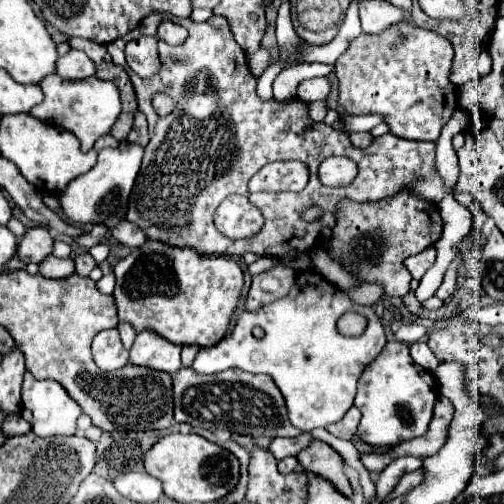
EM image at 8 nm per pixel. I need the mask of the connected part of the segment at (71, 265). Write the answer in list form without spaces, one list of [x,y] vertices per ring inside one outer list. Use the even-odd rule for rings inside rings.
[[[49,255],[41,265],[39,265],[39,273],[43,277],[49,277],[49,279],[63,279],[63,277],[69,277],[75,272],[75,262],[71,257],[57,258],[53,255]]]

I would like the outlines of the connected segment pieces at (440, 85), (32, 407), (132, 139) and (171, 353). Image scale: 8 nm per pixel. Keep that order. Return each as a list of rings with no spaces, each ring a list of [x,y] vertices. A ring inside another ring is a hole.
[[[413,23],[391,25],[381,35],[361,33],[357,39],[351,41],[347,53],[343,53],[335,63],[335,75],[341,87],[339,103],[351,115],[367,115],[367,113],[385,115],[391,133],[397,137],[407,137],[413,141],[437,141],[441,129],[445,127],[445,123],[451,119],[453,111],[459,105],[457,87],[449,79],[451,61],[453,61],[451,43],[433,31],[415,27]]]
[[[25,371],[21,401],[21,417],[31,425],[31,431],[35,435],[55,437],[55,435],[75,435],[77,433],[77,417],[81,415],[81,407],[69,397],[69,393],[59,383],[51,379],[39,381],[31,373]]]
[[[141,111],[135,113],[135,125],[127,137],[129,143],[135,143],[135,145],[141,145],[145,147],[149,143],[149,133],[147,133],[147,121],[145,121],[145,115]]]
[[[141,331],[137,333],[137,339],[133,343],[129,363],[175,373],[183,367],[181,347],[175,343],[167,343],[167,339],[161,339],[161,335],[155,335],[155,331]]]

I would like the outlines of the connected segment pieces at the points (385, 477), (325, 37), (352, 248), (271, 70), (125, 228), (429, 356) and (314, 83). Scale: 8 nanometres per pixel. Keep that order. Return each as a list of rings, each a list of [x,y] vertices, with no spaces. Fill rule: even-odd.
[[[397,457],[395,461],[391,461],[379,475],[377,479],[377,501],[381,503],[393,489],[395,485],[399,483],[399,479],[409,473],[409,471],[415,471],[423,465],[423,457]]]
[[[297,25],[295,27],[297,29],[297,35],[301,37],[301,39],[305,39],[307,43],[311,43],[311,45],[325,45],[325,43],[329,43],[335,35],[337,35],[337,27],[331,27],[329,31],[319,31],[319,33],[307,33],[305,29],[301,29],[301,25]],[[301,29],[301,31],[299,31]]]
[[[405,187],[397,195],[381,199],[381,201],[369,201],[369,203],[345,201],[345,203],[341,203],[341,209],[337,213],[337,225],[333,227],[333,235],[331,235],[333,251],[329,251],[329,253],[337,261],[341,261],[345,265],[345,269],[353,271],[363,281],[383,283],[387,297],[403,297],[409,291],[409,283],[411,283],[411,273],[407,271],[403,261],[409,255],[417,255],[419,251],[425,251],[427,247],[435,245],[441,237],[441,231],[443,231],[443,221],[441,221],[437,205],[417,197],[409,187]]]
[[[285,61],[283,63],[273,63],[259,77],[257,94],[261,99],[273,99],[272,84],[276,76],[281,72],[281,69],[283,69],[283,65],[285,65]]]
[[[129,221],[119,223],[119,227],[115,227],[111,231],[111,237],[115,237],[119,243],[123,243],[127,247],[139,247],[147,241],[143,231],[139,227],[135,227],[135,223],[129,223]]]
[[[417,341],[411,345],[411,357],[415,359],[415,363],[419,363],[425,371],[435,371],[435,367],[439,365],[437,357],[433,355],[433,351],[427,347],[425,341]]]
[[[327,77],[321,79],[307,79],[299,85],[297,95],[303,101],[319,101],[319,99],[327,99],[327,95],[331,93],[331,81]]]

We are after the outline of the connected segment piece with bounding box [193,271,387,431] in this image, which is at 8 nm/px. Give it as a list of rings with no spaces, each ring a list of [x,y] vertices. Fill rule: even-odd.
[[[299,271],[295,285],[283,299],[259,311],[243,311],[233,331],[221,343],[199,351],[193,369],[197,373],[219,373],[223,369],[267,373],[285,397],[291,423],[303,431],[311,431],[339,421],[349,411],[363,369],[381,353],[385,343],[387,335],[373,307],[353,303],[345,291],[335,289],[317,271]],[[345,311],[357,311],[369,319],[361,337],[345,337],[337,331],[335,323]],[[255,325],[263,327],[263,339],[251,335]]]

